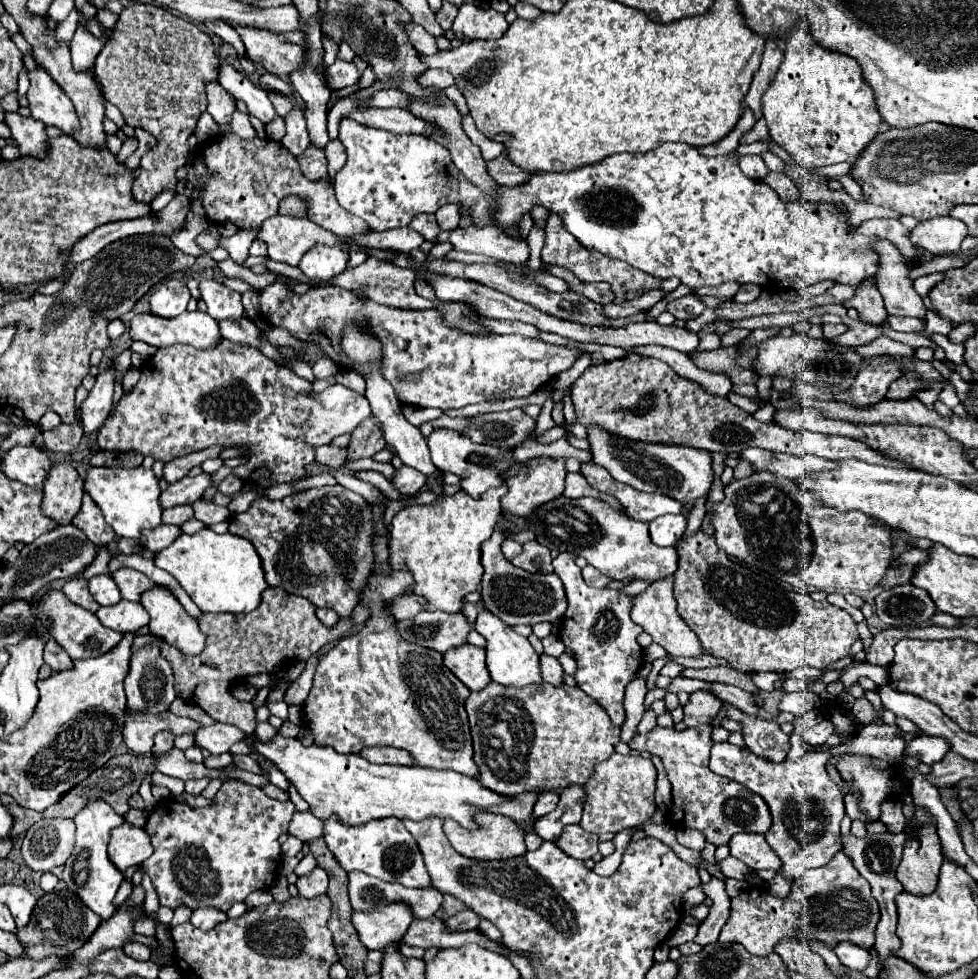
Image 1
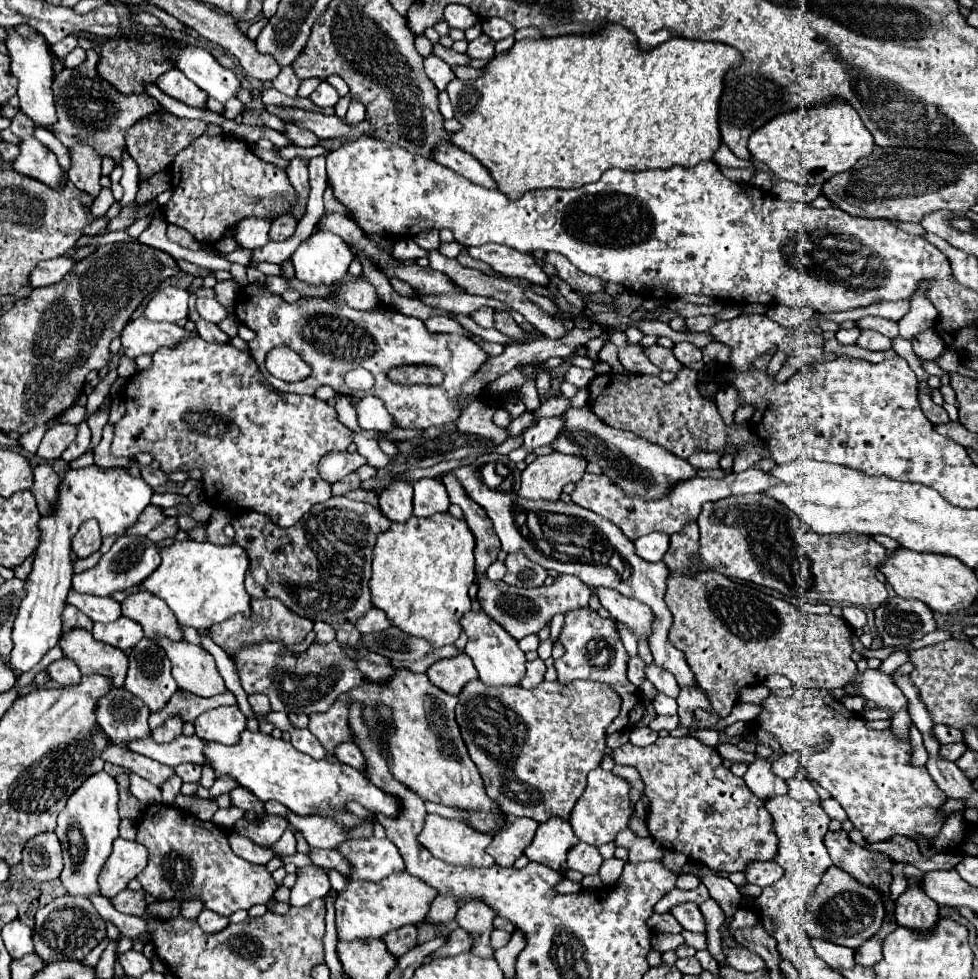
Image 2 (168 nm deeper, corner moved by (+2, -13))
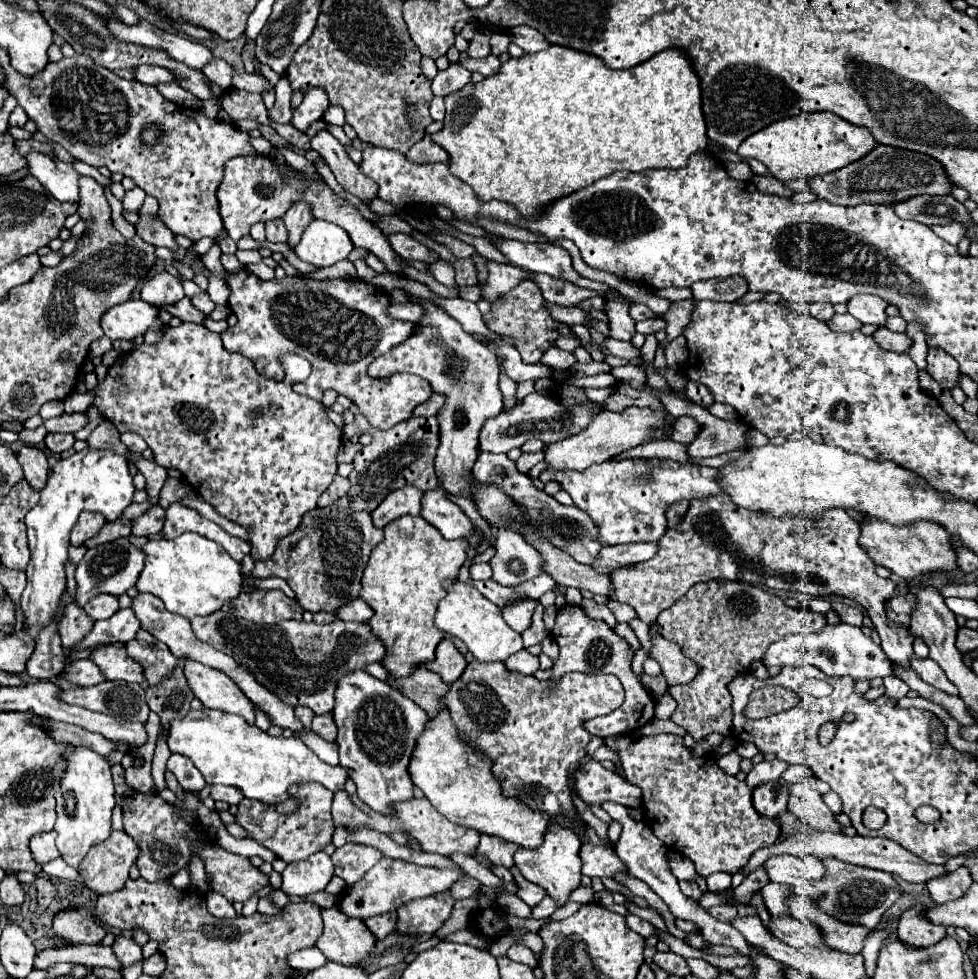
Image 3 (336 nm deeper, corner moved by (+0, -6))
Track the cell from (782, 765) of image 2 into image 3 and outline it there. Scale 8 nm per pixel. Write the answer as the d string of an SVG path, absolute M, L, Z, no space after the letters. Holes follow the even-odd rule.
M782 760L760 762L760 764L756 764L756 766L746 774L746 782L748 782L750 788L758 788L760 784L778 780L784 770L786 770L786 762L782 762Z

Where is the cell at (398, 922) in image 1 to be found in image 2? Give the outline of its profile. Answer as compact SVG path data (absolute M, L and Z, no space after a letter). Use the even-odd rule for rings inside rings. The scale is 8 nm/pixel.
M394 873L380 883L352 881L346 891L336 897L336 929L338 937L354 939L382 939L386 931L396 931L406 925L420 925L428 913L430 901L436 897L434 889L410 873Z

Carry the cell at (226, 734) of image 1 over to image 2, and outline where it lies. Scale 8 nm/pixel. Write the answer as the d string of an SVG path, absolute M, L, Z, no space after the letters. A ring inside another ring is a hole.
M180 735L172 743L164 743L164 745L158 745L152 739L140 739L140 741L130 743L130 749L150 759L156 759L164 765L170 765L170 767L176 767L180 763L204 765L206 763L206 755L204 755L206 743L208 741L198 739L198 735L192 735L192 737Z

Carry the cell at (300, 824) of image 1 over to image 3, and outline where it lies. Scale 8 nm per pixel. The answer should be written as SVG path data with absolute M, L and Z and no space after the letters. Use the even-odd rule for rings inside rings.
M344 844L332 854L334 874L340 876L348 886L358 882L384 854L372 846Z

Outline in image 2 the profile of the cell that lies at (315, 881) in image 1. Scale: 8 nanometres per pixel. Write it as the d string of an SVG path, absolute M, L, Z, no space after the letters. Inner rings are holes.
M318 867L298 869L298 881L290 889L290 905L306 907L314 899L324 899L330 891L328 875Z

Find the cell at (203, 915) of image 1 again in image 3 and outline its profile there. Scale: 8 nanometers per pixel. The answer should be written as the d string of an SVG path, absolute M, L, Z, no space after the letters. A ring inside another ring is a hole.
M208 892L206 902L208 902L208 912L216 918L234 918L234 916L238 916L236 910L232 908L232 904L228 900L224 900L224 896L220 896L218 892Z

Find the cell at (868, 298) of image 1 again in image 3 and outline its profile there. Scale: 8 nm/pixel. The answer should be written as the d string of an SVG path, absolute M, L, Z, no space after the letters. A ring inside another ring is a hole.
M878 328L874 334L874 340L884 348L884 350L890 350L890 352L908 352L908 348L912 346L912 340L906 336L906 334L896 334L896 332L890 332L888 328Z

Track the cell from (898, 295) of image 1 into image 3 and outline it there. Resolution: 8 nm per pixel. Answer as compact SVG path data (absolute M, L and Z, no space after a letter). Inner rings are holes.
M930 348L928 352L928 368L926 372L942 386L942 390L952 390L960 384L960 370L952 356L946 356L946 352Z

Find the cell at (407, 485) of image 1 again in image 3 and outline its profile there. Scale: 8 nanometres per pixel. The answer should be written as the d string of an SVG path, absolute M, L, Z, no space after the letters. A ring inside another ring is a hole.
M404 486L392 494L388 494L380 506L370 514L372 522L376 528L384 528L390 522L394 522L396 518L400 518L402 514L410 514L410 516L418 516L420 508L422 508L422 492L412 488L412 486Z

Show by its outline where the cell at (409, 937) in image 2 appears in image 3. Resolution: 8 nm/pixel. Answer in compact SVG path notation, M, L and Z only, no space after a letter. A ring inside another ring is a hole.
M380 914L380 916L370 916L368 920L364 920L364 924L366 924L366 928L368 928L378 940L382 940L382 938L386 938L388 934L394 932L396 918L394 918L394 916L390 918L388 914Z

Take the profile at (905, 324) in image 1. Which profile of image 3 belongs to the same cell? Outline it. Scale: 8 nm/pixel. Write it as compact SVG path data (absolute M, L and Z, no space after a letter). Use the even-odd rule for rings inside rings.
M860 294L860 296L852 296L852 300L848 300L848 312L858 318L862 324L878 324L884 326L886 322L886 302L880 300L878 296L872 294Z

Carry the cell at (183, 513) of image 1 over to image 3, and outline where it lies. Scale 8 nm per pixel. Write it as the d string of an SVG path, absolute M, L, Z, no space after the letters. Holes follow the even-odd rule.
M154 506L146 510L140 518L132 520L132 534L134 536L152 536L162 530L164 524L164 508Z

